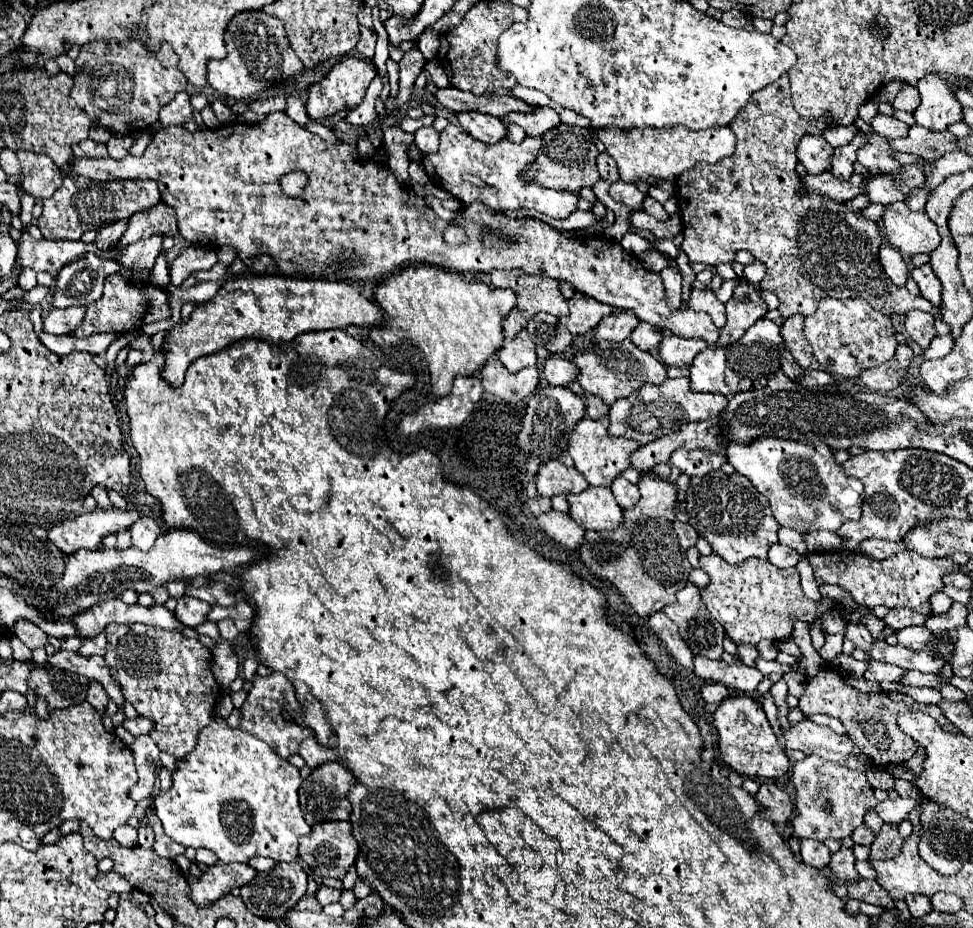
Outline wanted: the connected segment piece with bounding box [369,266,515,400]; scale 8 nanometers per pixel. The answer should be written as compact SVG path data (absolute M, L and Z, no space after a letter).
M409 266L397 276L385 278L375 294L377 302L385 312L385 322L371 329L369 337L384 352L390 352L393 347L407 342L419 348L425 354L429 374L431 374L431 400L447 396L455 376L471 376L485 362L495 358L497 350L503 346L503 330L501 330L501 312L503 318L515 306L515 294L505 288L497 290L485 282L465 282L461 274L443 270L439 266Z

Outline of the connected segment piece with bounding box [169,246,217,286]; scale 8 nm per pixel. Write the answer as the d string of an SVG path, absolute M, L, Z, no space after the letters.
M189 246L171 264L171 270L169 270L171 284L179 286L191 272L209 270L209 268L213 268L215 262L217 262L215 248L211 248L211 246Z

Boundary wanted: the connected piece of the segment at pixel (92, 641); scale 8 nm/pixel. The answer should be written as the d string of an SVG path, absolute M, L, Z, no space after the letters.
M101 632L101 634L97 634L95 638L87 638L87 640L83 642L79 654L83 654L83 656L93 656L93 654L103 656L103 654L105 654L105 644L107 644L107 640L105 640L105 634Z

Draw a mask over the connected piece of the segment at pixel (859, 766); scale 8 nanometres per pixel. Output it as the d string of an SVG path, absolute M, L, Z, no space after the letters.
M809 718L797 722L791 726L789 732L785 732L785 748L801 750L805 754L817 754L825 760L837 762L841 766L847 766L849 770L875 770L875 764L871 758L867 758L849 736L839 736L829 726L819 726L811 722Z

